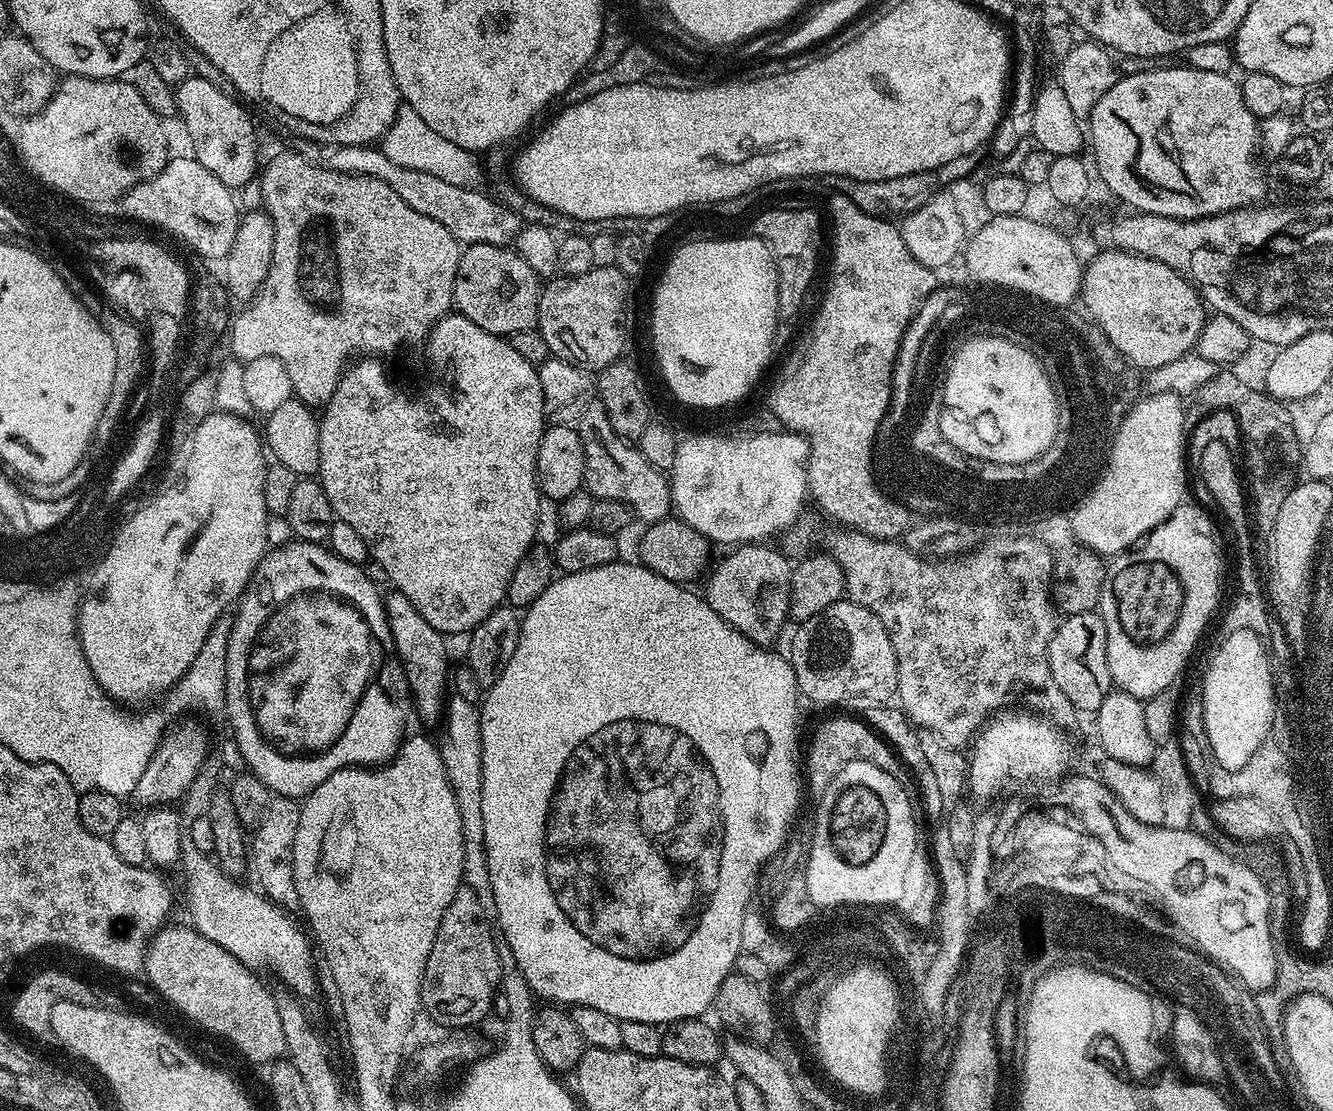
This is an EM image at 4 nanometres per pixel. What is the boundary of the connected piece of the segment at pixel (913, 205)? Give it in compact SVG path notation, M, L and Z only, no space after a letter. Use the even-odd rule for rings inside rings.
M974 151L962 158L954 158L954 162L946 162L941 168L936 168L932 172L915 172L909 176L889 180L852 180L849 176L838 176L834 180L835 191L839 195L848 196L850 202L854 202L871 216L903 218L918 210L926 202L930 202L930 198L941 190L947 189L944 188L947 184L966 179L979 166L980 155L979 151Z

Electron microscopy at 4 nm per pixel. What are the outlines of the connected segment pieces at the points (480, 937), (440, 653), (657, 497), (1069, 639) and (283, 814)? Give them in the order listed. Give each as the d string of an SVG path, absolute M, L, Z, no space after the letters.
M461 886L454 894L454 902L446 906L446 914L442 914L434 950L430 950L430 958L426 958L418 1000L430 1019L449 1024L452 1030L468 1030L471 1024L492 1012L492 1001L498 995L500 984L500 963L492 941L493 931L493 925L486 922L478 894Z
M392 590L383 597L384 613L390 626L392 641L396 647L396 657L400 659L400 667L404 670L404 681L408 683L411 703L414 712L426 723L432 724L444 715L446 697L450 692L450 670L448 672L448 648L444 645L445 637L406 598L406 594Z
M599 402L586 406L578 421L578 431L586 454L584 482L587 491L592 491L595 499L616 499L624 503L631 509L631 515L637 521L644 520L645 525L669 519L674 508L669 477L655 468L635 443L623 440L616 433L614 426L610 426L610 418L606 418L606 410Z
M1097 611L1083 612L1072 615L1062 620L1062 626L1058 626L1048 646L1048 665L1051 668L1051 676L1054 678L1058 690L1066 694L1066 698L1072 704L1077 713L1096 713L1107 698L1108 693L1113 691L1114 685L1109 674L1108 659L1106 658L1106 628L1105 622Z
M277 795L269 797L262 822L253 831L254 838L252 840L251 837L248 846L250 868L260 884L258 886L261 893L272 903L288 910L297 909L300 904L293 876L293 842L299 813L300 804L293 797Z

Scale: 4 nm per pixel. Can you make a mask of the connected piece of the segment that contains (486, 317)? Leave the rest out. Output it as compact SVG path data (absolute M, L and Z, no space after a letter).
M469 244L460 253L458 270L454 278L454 294L452 295L455 311L461 316L470 318L470 322L474 322L474 326L482 326L482 330L486 330L490 334L511 338L519 332L533 331L537 327L540 315L541 291L541 277L537 276L535 270L511 247Z

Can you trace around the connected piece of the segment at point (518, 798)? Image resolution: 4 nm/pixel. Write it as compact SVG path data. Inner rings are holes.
M613 562L606 566L598 566L581 572L570 572L553 580L546 594L535 600L522 616L518 646L514 650L514 658L502 670L502 678L487 689L482 703L479 705L480 725L482 726L482 826L484 827L484 849L490 870L490 886L494 890L496 918L499 931L503 932L510 950L514 954L514 962L518 966L522 980L525 980L542 999L556 1006L581 1006L602 1010L602 1014L610 1014L618 1021L633 1020L657 1026L667 1026L678 1020L690 1020L705 1015L707 1008L716 1003L716 995L722 982L736 967L736 957L742 951L740 939L744 936L744 911L748 908L748 899L756 888L756 875L764 868L760 860L773 859L776 851L784 844L784 835L788 832L788 823L800 804L800 788L802 792L802 772L796 769L796 675L791 663L784 660L778 653L767 647L756 644L728 624L708 605L703 595L692 593L691 587L675 584L658 574L654 574L639 562L620 564ZM752 728L764 728L768 736L772 736L772 764L768 768L756 768L748 756L744 756L744 732L752 732Z

